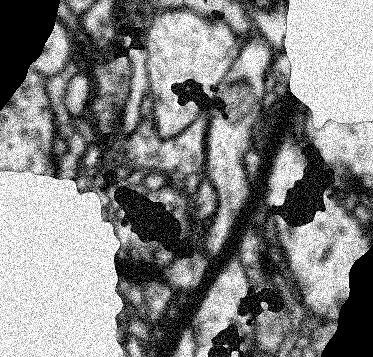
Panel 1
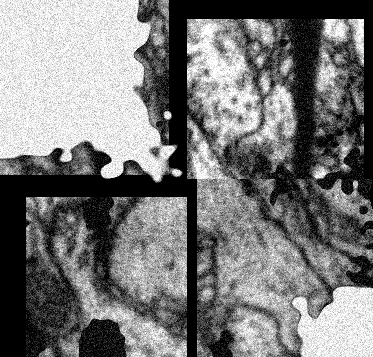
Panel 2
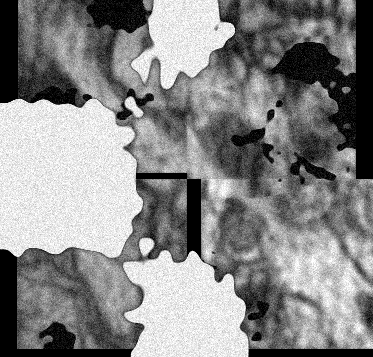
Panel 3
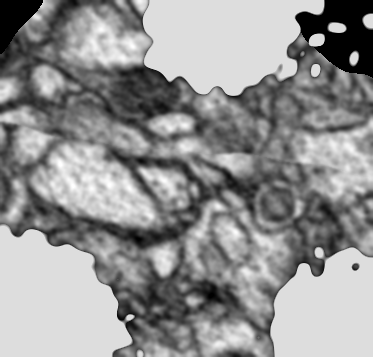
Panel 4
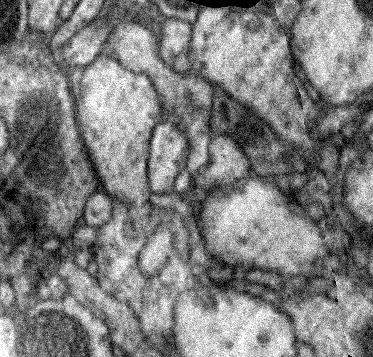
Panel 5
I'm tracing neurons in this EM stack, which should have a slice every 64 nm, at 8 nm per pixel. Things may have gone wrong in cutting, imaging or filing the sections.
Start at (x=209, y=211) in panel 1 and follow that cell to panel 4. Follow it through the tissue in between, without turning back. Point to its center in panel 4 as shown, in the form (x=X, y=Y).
(x=205, y=173)

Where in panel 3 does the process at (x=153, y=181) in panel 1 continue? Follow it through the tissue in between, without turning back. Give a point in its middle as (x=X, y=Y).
(x=253, y=16)

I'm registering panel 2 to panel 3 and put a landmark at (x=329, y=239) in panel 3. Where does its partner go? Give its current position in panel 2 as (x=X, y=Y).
(x=289, y=252)

